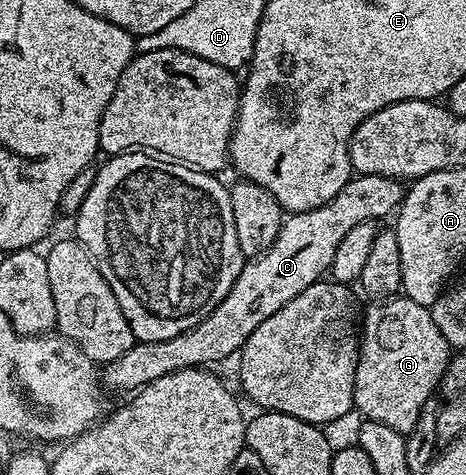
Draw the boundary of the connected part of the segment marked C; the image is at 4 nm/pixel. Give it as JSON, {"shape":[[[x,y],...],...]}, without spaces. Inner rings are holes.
{"shape":[[[355,174],[332,200],[325,202],[325,206],[317,206],[308,212],[290,213],[279,227],[279,233],[273,246],[269,246],[269,250],[265,250],[260,256],[248,259],[244,263],[241,274],[237,278],[237,282],[233,282],[229,294],[225,294],[225,298],[221,298],[221,302],[207,317],[201,322],[197,322],[197,326],[177,334],[177,338],[169,338],[165,342],[135,343],[132,348],[125,350],[125,354],[121,354],[121,358],[102,365],[102,387],[104,389],[112,388],[115,392],[134,394],[139,389],[157,382],[157,378],[165,378],[165,374],[173,374],[177,370],[186,368],[215,366],[211,364],[219,364],[222,360],[229,359],[231,355],[234,357],[249,336],[253,334],[253,330],[256,330],[265,318],[276,314],[277,310],[292,301],[306,287],[312,286],[313,283],[317,283],[318,280],[322,280],[328,275],[333,262],[333,254],[337,254],[337,246],[341,246],[341,238],[345,238],[345,234],[349,234],[349,230],[353,230],[353,226],[361,226],[371,221],[379,222],[382,216],[387,216],[390,212],[391,215],[398,213],[399,206],[403,203],[404,191],[405,184],[402,180],[391,180],[388,176]]]}

